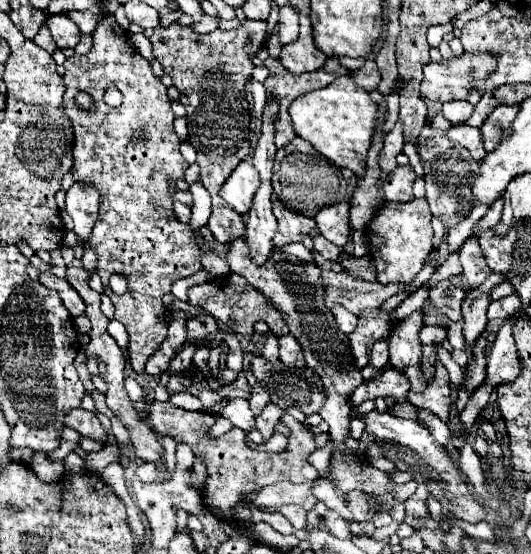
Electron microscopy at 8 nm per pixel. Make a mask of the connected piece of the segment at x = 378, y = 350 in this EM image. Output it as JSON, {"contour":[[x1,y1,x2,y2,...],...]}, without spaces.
{"contour":[[388,341,374,343,374,347,370,351,370,365,374,369,384,369,388,365]]}

